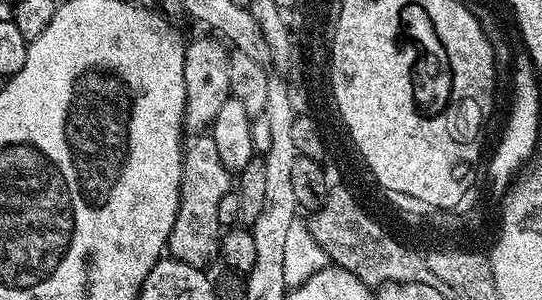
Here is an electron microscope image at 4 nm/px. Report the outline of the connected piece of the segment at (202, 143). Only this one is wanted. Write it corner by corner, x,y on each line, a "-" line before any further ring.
211,134
193,135
184,150
178,214
168,235
166,252
171,259
203,269
207,269
208,264
217,263
222,235
222,226
218,222
218,202
222,202
222,198
226,198
233,188
233,173
222,166
222,157

